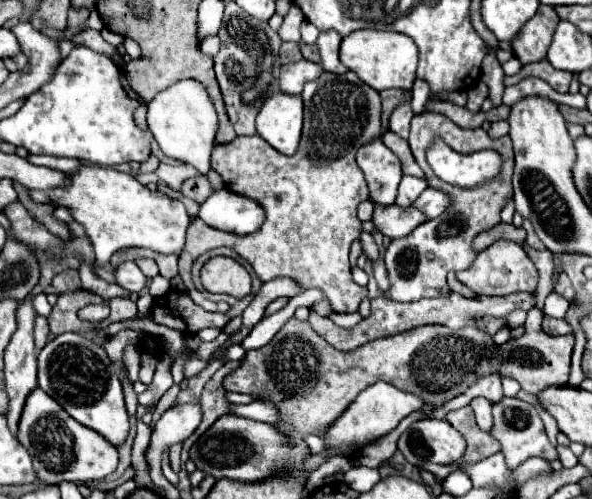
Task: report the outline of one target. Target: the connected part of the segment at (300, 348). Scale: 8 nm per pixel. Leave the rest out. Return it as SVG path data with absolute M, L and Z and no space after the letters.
M537 308L527 312L527 332L503 346L495 346L491 336L475 326L453 332L445 326L421 326L395 336L379 338L353 352L341 352L329 346L309 322L291 318L271 344L249 350L241 368L225 378L229 392L261 394L273 400L281 410L279 430L295 440L307 434L321 436L333 420L345 412L347 404L367 386L385 380L399 390L417 394L429 406L443 406L453 396L463 394L475 380L497 370L521 384L523 390L539 394L547 386L563 386L569 380L571 352L575 336L549 336L542 329L543 313Z

